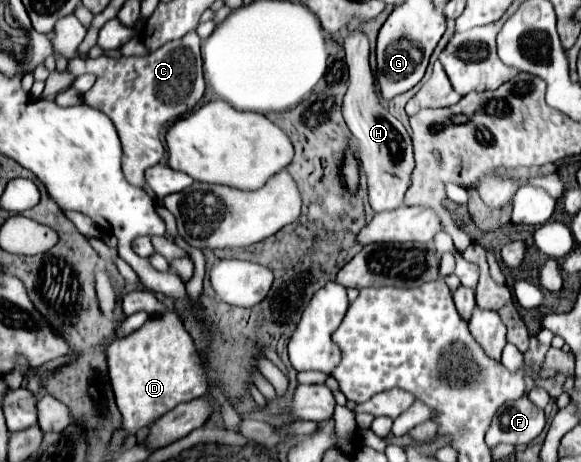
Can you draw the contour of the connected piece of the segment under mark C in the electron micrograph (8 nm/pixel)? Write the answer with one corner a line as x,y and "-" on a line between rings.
189,31
185,37
165,43
145,57
103,55
97,59
75,57
69,61
67,69
71,73
93,73
97,77
95,85
83,95
83,99
87,105
109,115
111,121
117,125
123,143
123,173
131,185
143,187
143,171
163,159
165,149
159,139
161,127
189,113
205,93
199,43
199,35
195,31

